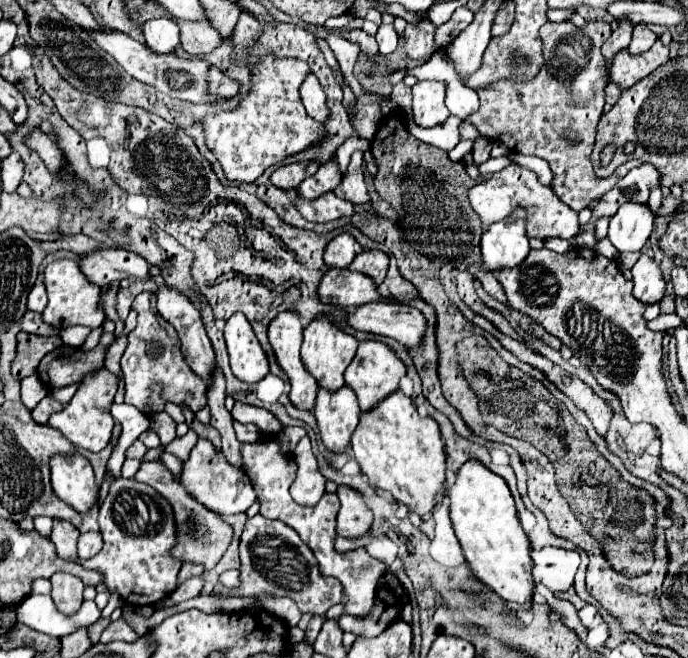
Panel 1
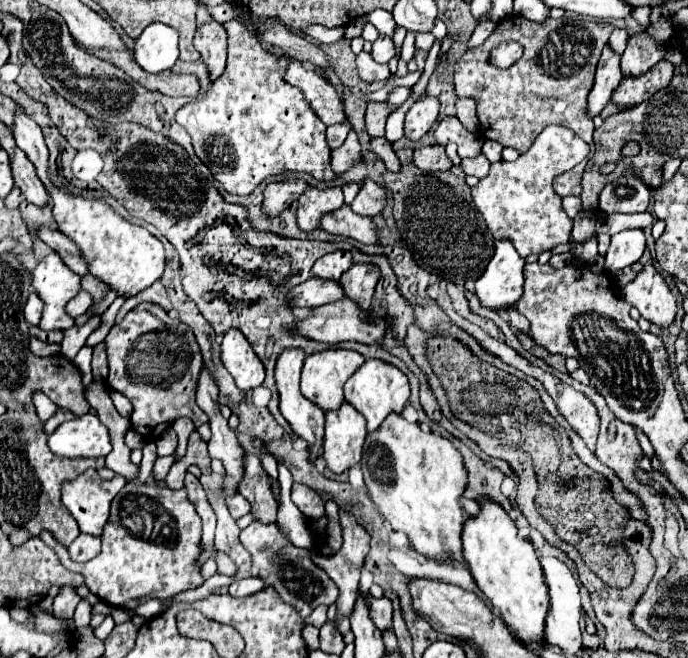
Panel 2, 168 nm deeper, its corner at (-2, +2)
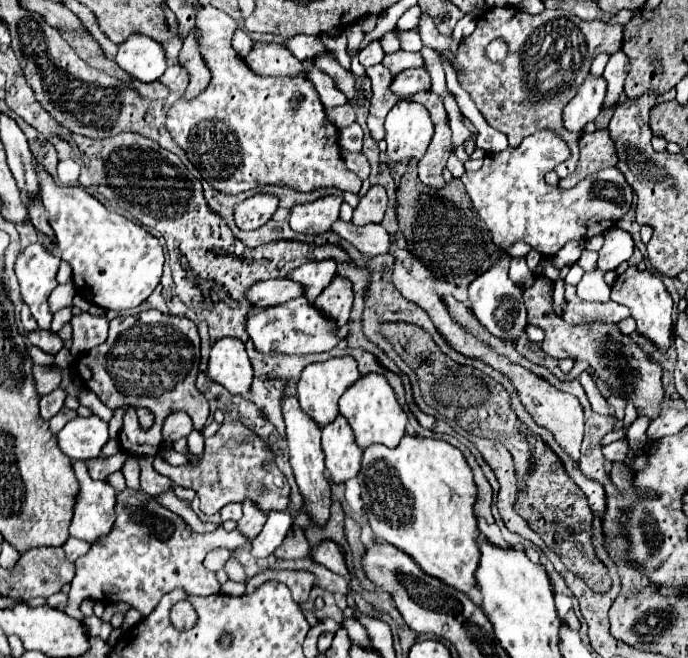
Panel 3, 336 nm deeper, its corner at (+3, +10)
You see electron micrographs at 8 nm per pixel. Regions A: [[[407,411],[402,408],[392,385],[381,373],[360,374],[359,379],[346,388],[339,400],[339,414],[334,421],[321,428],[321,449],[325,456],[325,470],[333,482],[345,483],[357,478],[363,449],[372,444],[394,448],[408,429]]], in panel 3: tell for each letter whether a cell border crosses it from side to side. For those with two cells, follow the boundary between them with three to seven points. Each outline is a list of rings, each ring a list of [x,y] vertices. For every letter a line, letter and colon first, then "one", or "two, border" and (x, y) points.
A: two, border (339, 414), (347, 420), (353, 431), (355, 443), (362, 450)

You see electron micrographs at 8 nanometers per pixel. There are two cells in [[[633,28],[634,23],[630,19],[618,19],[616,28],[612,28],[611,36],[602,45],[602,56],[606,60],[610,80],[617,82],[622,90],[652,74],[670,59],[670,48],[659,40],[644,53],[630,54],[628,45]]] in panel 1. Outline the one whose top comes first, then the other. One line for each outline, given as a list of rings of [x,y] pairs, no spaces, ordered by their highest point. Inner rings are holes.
[[[628,18],[618,19],[616,28],[612,28],[611,36],[602,45],[602,56],[606,60],[606,66],[612,66],[612,57],[617,51],[626,50],[632,39],[634,23]]]
[[[657,41],[651,49],[641,54],[630,54],[629,48],[617,51],[612,57],[612,66],[607,67],[610,80],[617,82],[622,90],[631,87],[652,74],[657,67],[664,66],[670,59],[670,48]]]

